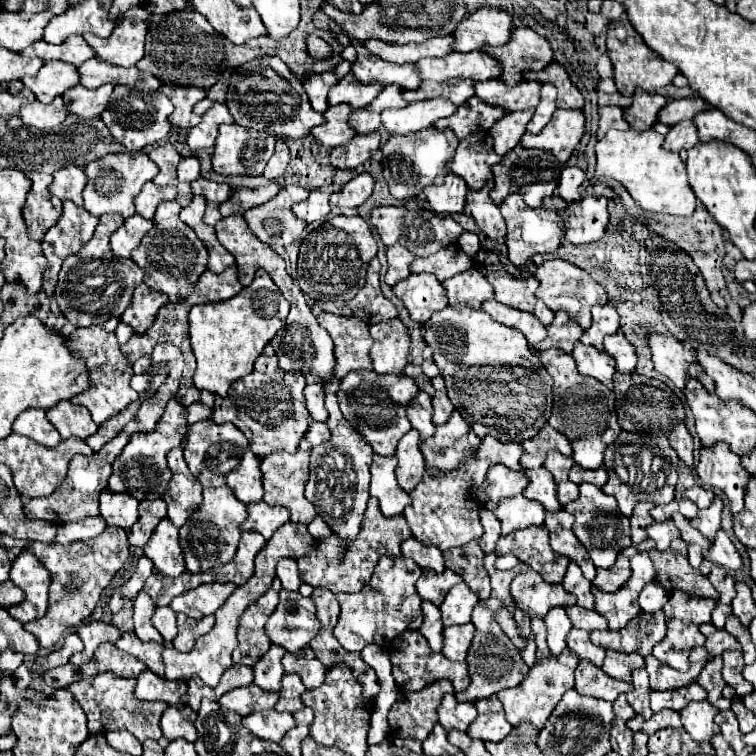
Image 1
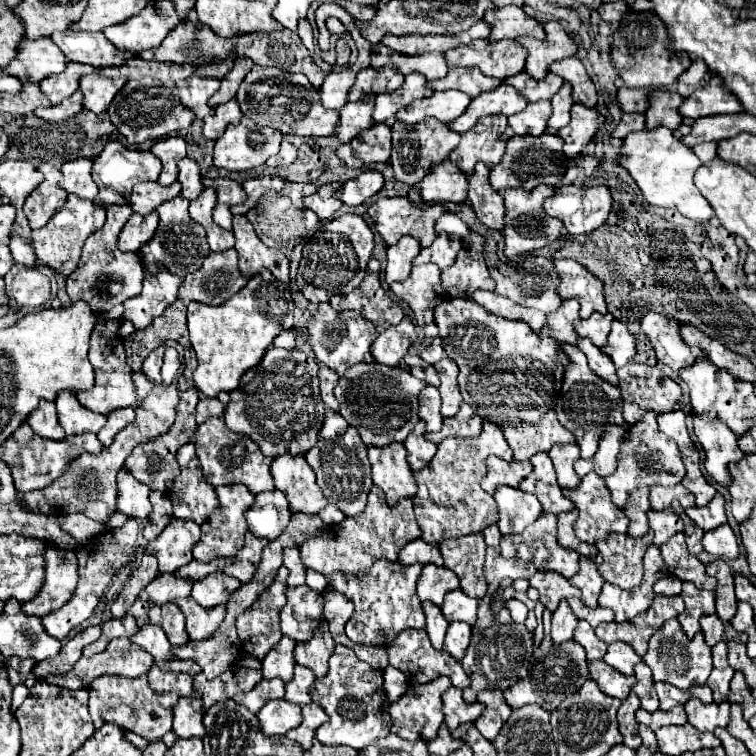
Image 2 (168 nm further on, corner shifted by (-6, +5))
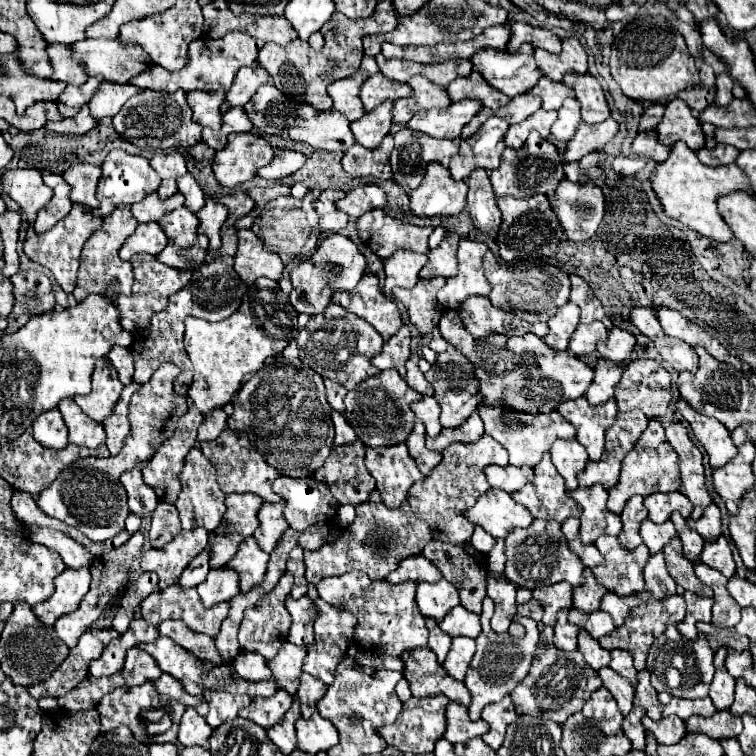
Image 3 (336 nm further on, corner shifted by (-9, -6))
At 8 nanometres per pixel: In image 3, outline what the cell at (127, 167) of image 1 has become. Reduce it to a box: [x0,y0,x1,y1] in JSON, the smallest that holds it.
[93,150,159,218]

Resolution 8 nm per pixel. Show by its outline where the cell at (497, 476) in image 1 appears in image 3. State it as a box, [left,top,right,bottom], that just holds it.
[485,466,533,494]

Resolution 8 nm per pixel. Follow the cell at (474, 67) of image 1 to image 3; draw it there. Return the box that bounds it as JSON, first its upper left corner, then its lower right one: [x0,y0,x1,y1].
[471,44,541,96]

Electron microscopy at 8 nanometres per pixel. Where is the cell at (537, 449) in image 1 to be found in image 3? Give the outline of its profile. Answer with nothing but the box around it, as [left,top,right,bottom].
[479,402,575,466]

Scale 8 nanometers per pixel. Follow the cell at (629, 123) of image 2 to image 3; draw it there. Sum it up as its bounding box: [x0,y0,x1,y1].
[631,130,670,163]

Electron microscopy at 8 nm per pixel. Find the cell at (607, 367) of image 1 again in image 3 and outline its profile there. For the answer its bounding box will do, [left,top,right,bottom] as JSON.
[585,358,621,406]

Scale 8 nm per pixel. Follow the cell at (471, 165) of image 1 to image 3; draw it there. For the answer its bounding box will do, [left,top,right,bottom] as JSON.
[449,118,509,180]

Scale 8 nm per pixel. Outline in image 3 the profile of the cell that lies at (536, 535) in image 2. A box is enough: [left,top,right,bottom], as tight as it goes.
[505,520,583,590]

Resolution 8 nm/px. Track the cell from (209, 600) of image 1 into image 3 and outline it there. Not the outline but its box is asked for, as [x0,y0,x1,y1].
[197,568,241,608]

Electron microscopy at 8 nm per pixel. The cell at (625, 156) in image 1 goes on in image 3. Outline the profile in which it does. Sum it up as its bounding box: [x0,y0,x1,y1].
[649,142,751,242]

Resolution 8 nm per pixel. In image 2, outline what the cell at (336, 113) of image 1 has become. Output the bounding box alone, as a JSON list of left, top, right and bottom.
[338,97,374,143]

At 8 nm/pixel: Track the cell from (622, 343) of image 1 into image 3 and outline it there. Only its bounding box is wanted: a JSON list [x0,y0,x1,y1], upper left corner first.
[597,328,635,368]

